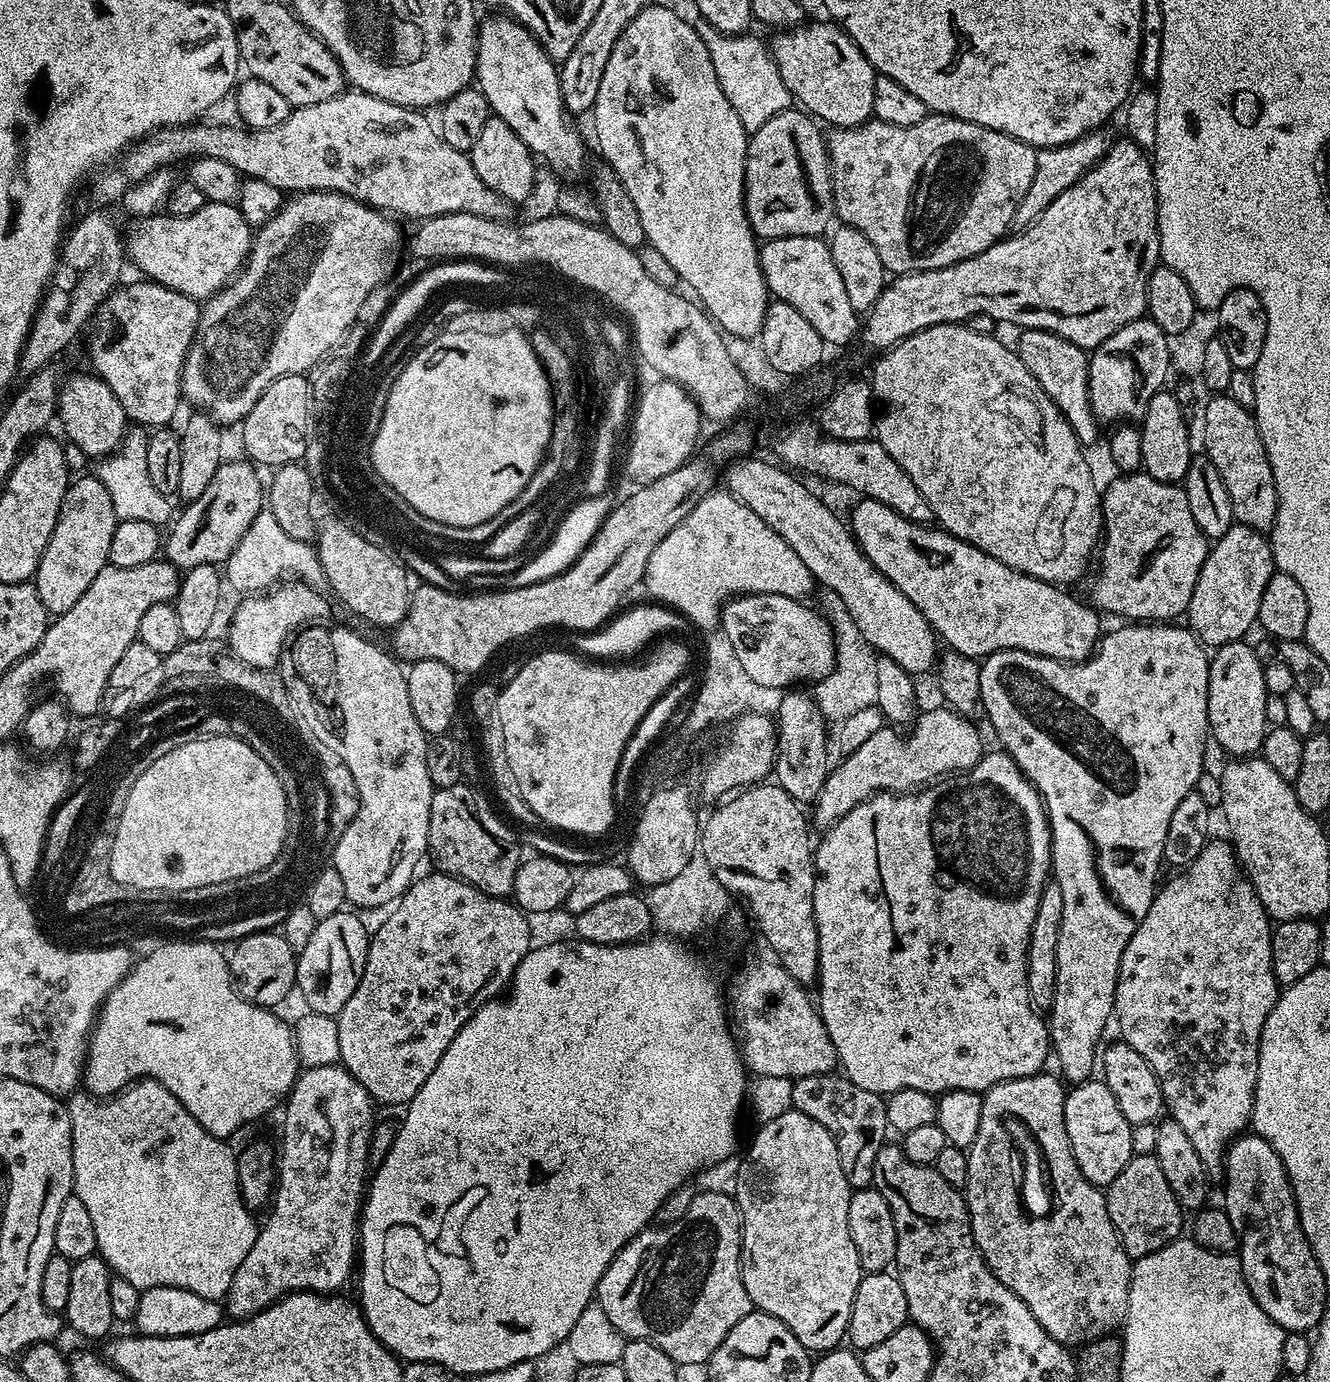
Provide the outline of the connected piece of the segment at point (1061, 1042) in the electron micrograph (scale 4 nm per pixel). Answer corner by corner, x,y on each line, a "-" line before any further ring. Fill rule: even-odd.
1132,622
1128,628
1116,628
1112,633
1105,635
1101,639
1097,649
1082,664
1066,664
1062,660
1051,660
1045,656
1035,656
1022,650
1007,648
1001,652
993,652
980,664
981,672
981,698
983,715
992,722
998,732
1003,751
1014,758
1014,762
1022,770
1022,774
1036,788
1037,794
1044,802
1044,811
1048,813
1048,827
1052,829
1052,870
1051,875
1055,883
1062,886
1062,930
1058,938
1058,978
1056,979
1056,993
1054,1002
1050,1009
1050,1048
1054,1053
1054,1060
1060,1063
1058,1069
1059,1075
1063,1077
1069,1085
1075,1086
1084,1083
1093,1075
1092,1067
1096,1068
1098,1064
1098,1049
1101,1047
1100,1035
1104,1032
1104,1027
1110,1024
1114,1016
1116,1006
1116,983
1120,977
1120,959
1130,942
1130,938
1136,933
1138,918
1144,915
1148,908
1148,901
1156,895
1158,883
1156,884
1156,875
1162,869
1164,858
1164,843
1166,842
1166,830
1170,826
1170,816
1178,807
1178,802
1186,798
1186,794
1194,791
1197,782
1200,780
1204,768
1204,743
1209,743
1210,729
1208,727
1208,661
1209,653
1203,644
1196,638
1196,633
1187,627
1175,628
1177,625
1172,622
-
1119,844
1133,844
1140,848
1136,856
1132,852
1123,852
1116,848
-
1098,856
1104,856
1106,862
1111,862
1113,866
1119,864
1132,864
1137,860
1140,865
1132,872
1132,891
1130,894
1124,894
1119,897
1118,902
1128,902
1131,914
1126,918
1114,918
1106,920
1106,906
1096,900
1096,892
1088,892
1094,886
1094,870
1086,872
1082,868
1082,862
1096,862
-
1110,922
1124,922
1126,928
1104,928
1100,924
1110,924

